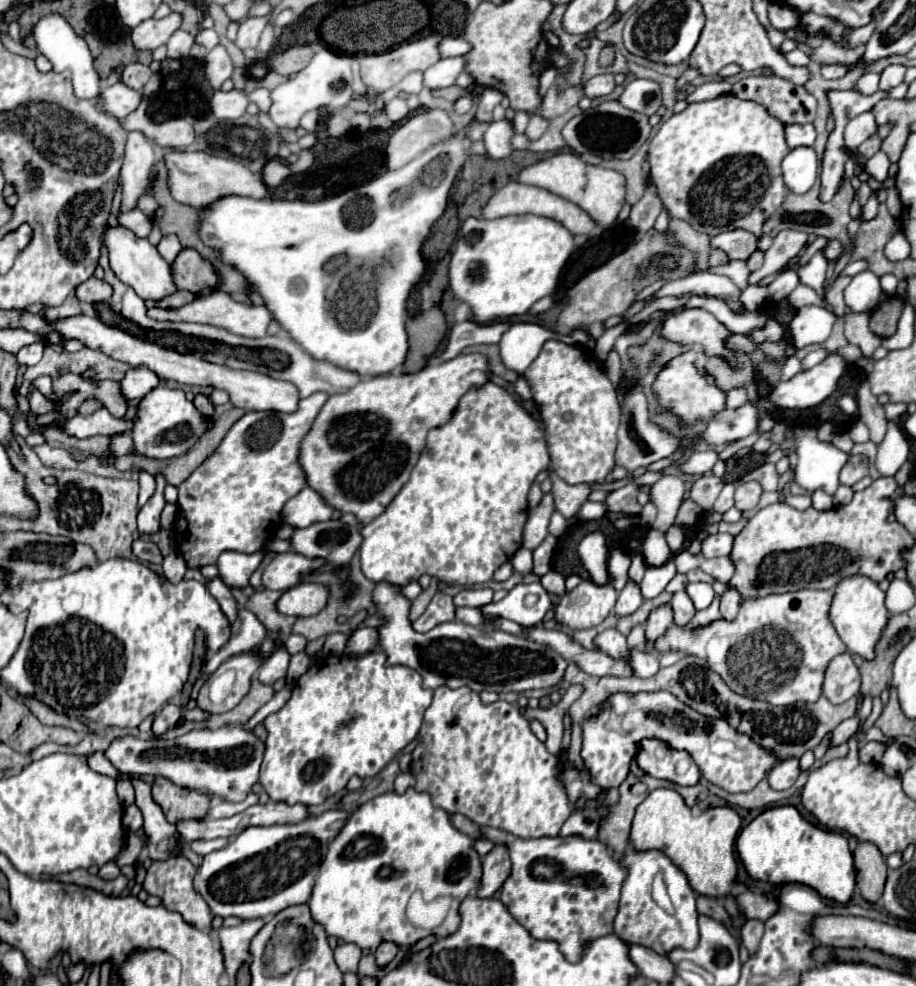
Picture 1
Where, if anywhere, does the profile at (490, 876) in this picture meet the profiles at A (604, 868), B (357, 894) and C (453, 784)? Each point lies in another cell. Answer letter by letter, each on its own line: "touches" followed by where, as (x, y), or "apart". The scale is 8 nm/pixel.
A: touches (504, 882)
B: touches (479, 876)
C: apart

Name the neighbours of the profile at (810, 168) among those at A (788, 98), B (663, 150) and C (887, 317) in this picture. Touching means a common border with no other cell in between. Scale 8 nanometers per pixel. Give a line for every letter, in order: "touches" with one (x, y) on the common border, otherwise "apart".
A: apart
B: touches (782, 172)
C: apart

